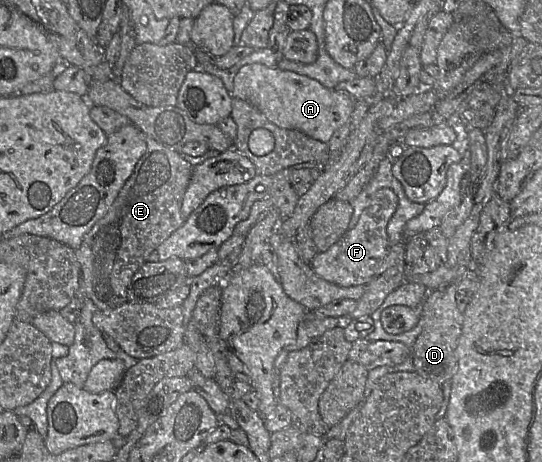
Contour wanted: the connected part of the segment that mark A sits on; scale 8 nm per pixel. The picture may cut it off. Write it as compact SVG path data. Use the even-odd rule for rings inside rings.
M261 63L247 64L238 70L232 97L250 103L278 127L298 130L324 143L328 143L336 129L349 123L356 101L345 91L328 89L315 79Z

